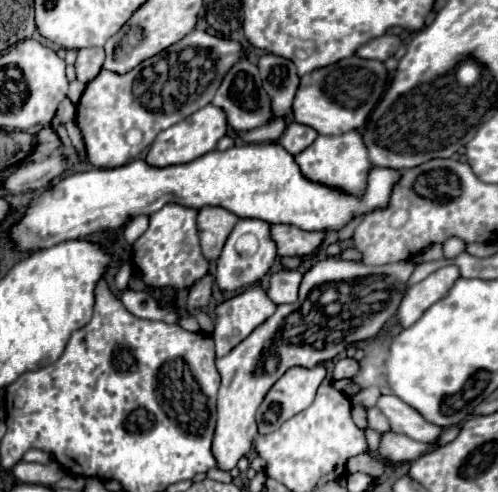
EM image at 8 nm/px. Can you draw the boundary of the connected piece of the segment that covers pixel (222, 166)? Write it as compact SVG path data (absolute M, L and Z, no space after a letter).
M260 142L260 144L242 144L232 146L228 150L212 150L204 154L202 158L196 158L188 164L178 166L166 166L166 168L154 168L148 166L144 160L132 160L118 168L92 168L88 172L76 172L64 180L60 180L54 188L44 190L38 198L30 202L30 208L26 216L12 226L12 238L18 244L18 250L34 250L34 248L50 248L64 240L74 238L86 238L98 232L118 230L128 216L140 216L140 214L154 214L158 212L166 202L176 202L182 206L190 206L200 210L202 206L222 206L236 214L238 218L258 218L268 224L292 224L306 232L338 232L346 224L350 224L358 216L366 216L374 210L384 210L390 206L390 198L394 192L394 186L400 182L402 174L394 168L380 168L372 166L368 170L366 190L362 196L352 196L348 192L342 192L338 188L318 184L308 180L300 166L296 164L294 156L284 150L278 142Z

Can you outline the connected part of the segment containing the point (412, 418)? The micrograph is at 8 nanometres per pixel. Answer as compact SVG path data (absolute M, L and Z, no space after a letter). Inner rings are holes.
M394 394L380 396L378 408L386 414L391 430L396 433L403 432L408 438L418 442L432 442L440 436L440 426L426 422L420 412L416 412L412 406L408 406Z

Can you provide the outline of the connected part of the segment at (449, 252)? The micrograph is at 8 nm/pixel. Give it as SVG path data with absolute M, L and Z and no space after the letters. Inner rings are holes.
M456 236L448 238L442 246L444 246L444 256L446 258L456 258L458 254L462 254L466 250L466 242L462 238L456 238Z

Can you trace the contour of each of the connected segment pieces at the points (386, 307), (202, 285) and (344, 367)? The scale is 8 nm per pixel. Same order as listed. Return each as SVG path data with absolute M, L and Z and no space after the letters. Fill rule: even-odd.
M338 256L320 258L304 272L298 300L294 304L278 306L276 312L228 356L216 360L222 386L218 392L218 426L212 450L222 470L232 470L250 450L252 440L258 434L254 420L256 410L276 380L294 366L314 368L326 360L332 360L350 344L374 338L398 312L414 268L414 260L368 266L364 262L342 260Z
M208 272L190 288L190 294L188 294L188 308L190 310L198 310L208 304L210 294L212 294L212 282L214 282L214 276Z
M342 358L334 366L334 378L336 380L338 378L354 378L358 370L360 370L360 366L358 366L358 362L354 358Z

